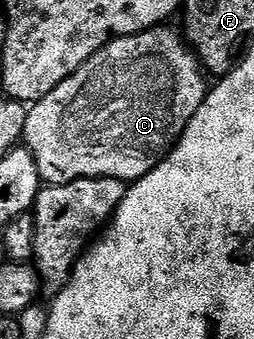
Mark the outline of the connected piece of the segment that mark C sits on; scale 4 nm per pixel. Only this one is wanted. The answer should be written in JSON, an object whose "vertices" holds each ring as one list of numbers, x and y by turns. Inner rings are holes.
{"vertices":[[161,25,137,35,110,40,73,75,66,77,62,85,50,89,46,97,29,106,22,143,34,157,45,184,57,187,79,179,135,181,168,156,210,90,196,52,190,49,177,28,176,31,172,25]]}

